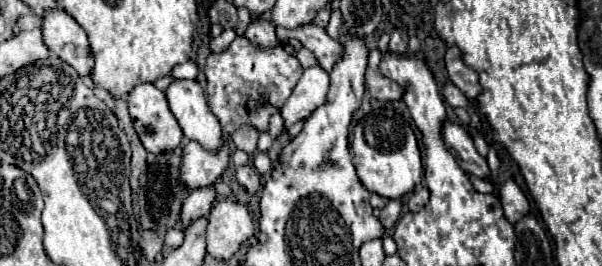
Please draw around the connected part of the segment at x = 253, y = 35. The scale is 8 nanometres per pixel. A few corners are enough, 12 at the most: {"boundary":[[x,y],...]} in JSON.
{"boundary":[[251,21],[245,37],[253,45],[279,45],[269,21]]}

